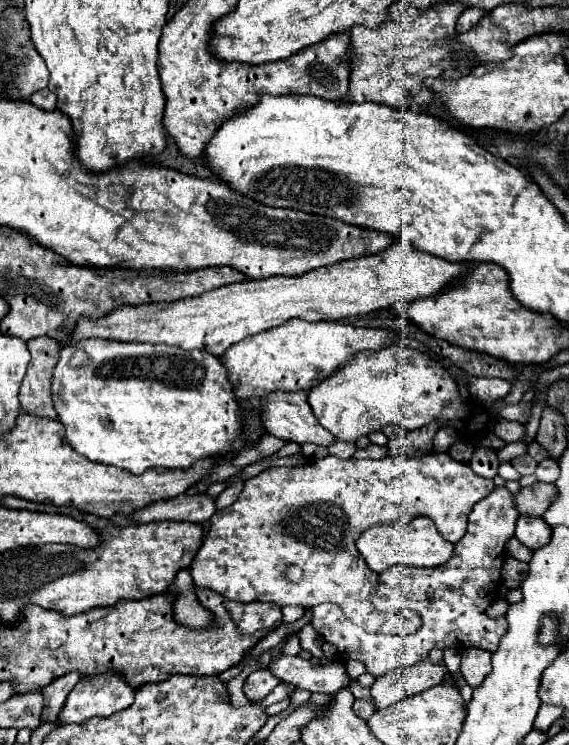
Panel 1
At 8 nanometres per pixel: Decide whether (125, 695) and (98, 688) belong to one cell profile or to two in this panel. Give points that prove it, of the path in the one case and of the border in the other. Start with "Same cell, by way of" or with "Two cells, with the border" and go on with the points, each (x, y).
Same cell, by way of (118, 684)

